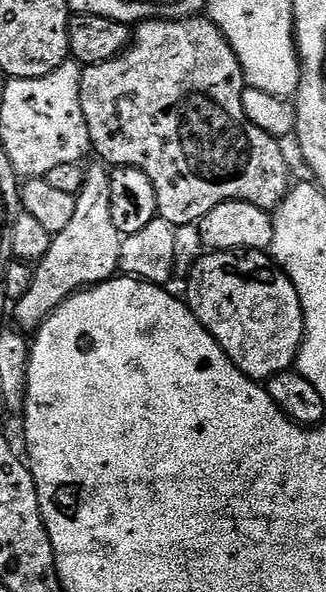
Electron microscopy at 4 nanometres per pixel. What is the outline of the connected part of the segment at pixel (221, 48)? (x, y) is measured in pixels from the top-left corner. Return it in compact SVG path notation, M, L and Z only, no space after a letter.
M206 17L193 19L148 19L134 28L130 44L122 55L116 59L110 59L99 63L96 67L83 67L81 77L81 113L85 113L85 125L89 125L89 137L94 154L104 164L112 168L132 167L141 169L153 181L153 189L157 193L158 218L169 221L174 227L198 224L217 205L231 201L241 201L249 205L257 205L261 210L270 212L278 207L279 203L287 196L293 186L291 179L291 167L283 156L283 147L278 138L265 129L257 129L249 117L245 117L245 105L243 104L243 92L245 84L243 81L243 70L237 61L237 53L229 45L229 41Z

